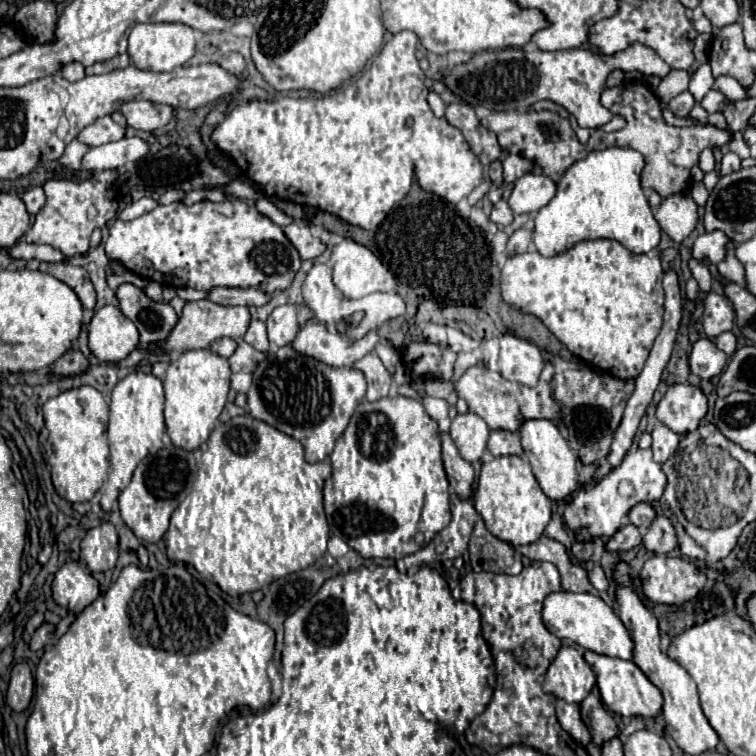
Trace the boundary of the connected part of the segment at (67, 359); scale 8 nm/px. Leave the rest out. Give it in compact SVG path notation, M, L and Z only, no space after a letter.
M70 350L52 364L52 372L56 372L58 376L74 376L84 372L86 368L88 368L88 360L82 356L80 350Z

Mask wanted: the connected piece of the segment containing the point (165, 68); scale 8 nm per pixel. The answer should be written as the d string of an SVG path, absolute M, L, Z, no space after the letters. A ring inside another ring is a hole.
M164 22L164 24L136 24L128 36L128 56L132 64L140 70L170 72L178 66L184 66L196 52L194 30L184 24Z

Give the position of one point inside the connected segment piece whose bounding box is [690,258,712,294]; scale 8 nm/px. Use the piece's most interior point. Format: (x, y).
(699, 271)

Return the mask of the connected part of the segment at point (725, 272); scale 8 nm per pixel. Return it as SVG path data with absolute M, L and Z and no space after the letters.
M730 244L728 246L728 254L726 258L718 264L718 272L730 280L730 282L736 282L740 286L746 286L746 278L744 278L744 266L738 262L738 258L734 256L734 246Z

